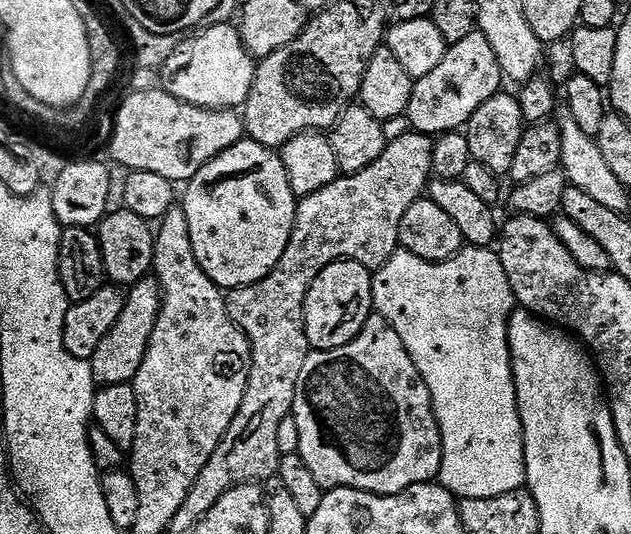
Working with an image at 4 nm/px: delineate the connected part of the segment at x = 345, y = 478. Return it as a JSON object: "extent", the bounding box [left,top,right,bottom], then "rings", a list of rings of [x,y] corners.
{"extent":[291,313,443,494],"rings":[[[372,313],[370,320],[361,328],[361,332],[349,344],[332,350],[311,350],[308,353],[305,365],[301,368],[301,376],[297,376],[297,392],[291,405],[291,414],[297,424],[297,440],[299,441],[299,455],[305,460],[305,468],[313,472],[313,480],[323,491],[335,490],[338,486],[348,486],[354,490],[364,490],[370,494],[400,494],[410,486],[422,482],[435,482],[439,477],[439,469],[443,463],[443,441],[441,428],[437,424],[437,416],[433,412],[433,400],[429,396],[429,388],[417,372],[417,364],[409,356],[405,344],[401,344],[401,336],[380,314]]]}

